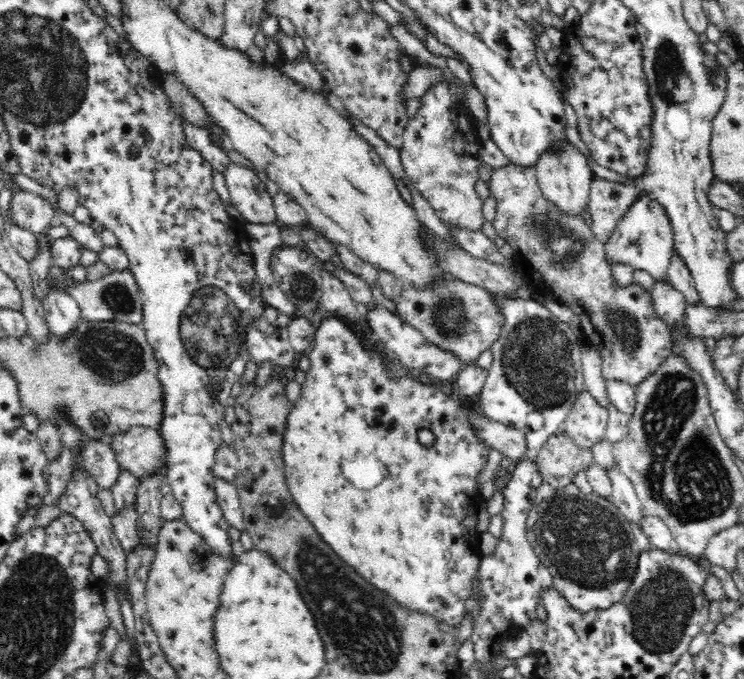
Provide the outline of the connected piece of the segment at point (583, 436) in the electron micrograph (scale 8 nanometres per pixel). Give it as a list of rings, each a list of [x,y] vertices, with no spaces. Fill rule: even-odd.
[[[582,391],[573,402],[572,410],[567,414],[567,419],[562,424],[562,431],[579,447],[591,450],[595,444],[606,440],[609,410],[598,404],[588,391]]]

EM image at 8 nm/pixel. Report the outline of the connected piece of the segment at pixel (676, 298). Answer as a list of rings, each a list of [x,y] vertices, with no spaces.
[[[658,281],[655,288],[650,291],[656,315],[666,321],[666,325],[670,326],[682,321],[685,316],[685,307],[687,306],[684,294],[673,288],[670,283]]]

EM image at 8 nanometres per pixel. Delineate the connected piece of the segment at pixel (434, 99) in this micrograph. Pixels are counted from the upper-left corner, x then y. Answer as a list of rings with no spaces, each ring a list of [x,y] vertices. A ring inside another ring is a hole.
[[[447,81],[435,84],[420,99],[421,107],[410,119],[403,134],[402,148],[399,150],[407,180],[428,201],[436,216],[449,227],[480,231],[484,224],[482,214],[487,202],[482,201],[474,188],[478,182],[478,168],[482,166],[482,156],[480,152],[476,152],[476,140],[468,140],[470,136],[466,136],[470,124],[466,116],[460,116]]]

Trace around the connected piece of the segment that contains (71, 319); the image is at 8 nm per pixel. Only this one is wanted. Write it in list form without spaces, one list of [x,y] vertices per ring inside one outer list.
[[[60,287],[51,289],[42,305],[49,333],[56,337],[66,337],[82,320],[76,300]]]

